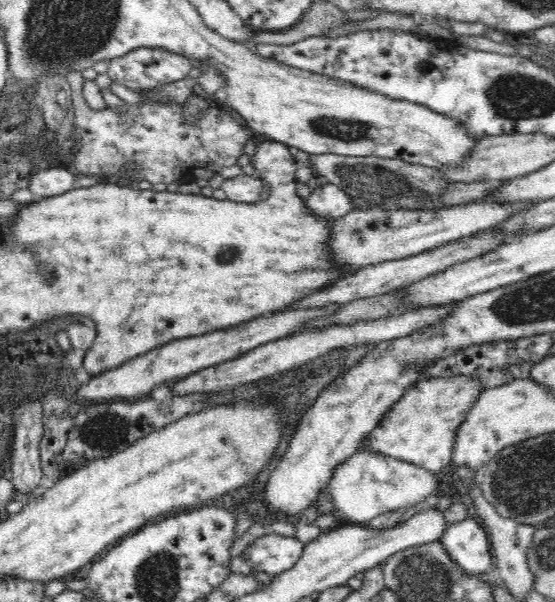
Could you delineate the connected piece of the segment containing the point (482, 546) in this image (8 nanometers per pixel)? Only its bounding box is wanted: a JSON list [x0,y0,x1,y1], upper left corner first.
[439,519,493,576]

